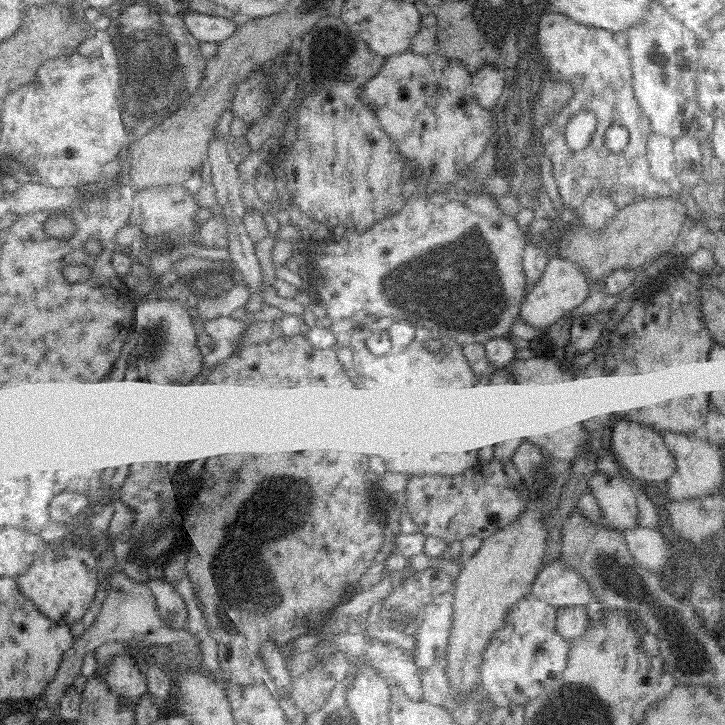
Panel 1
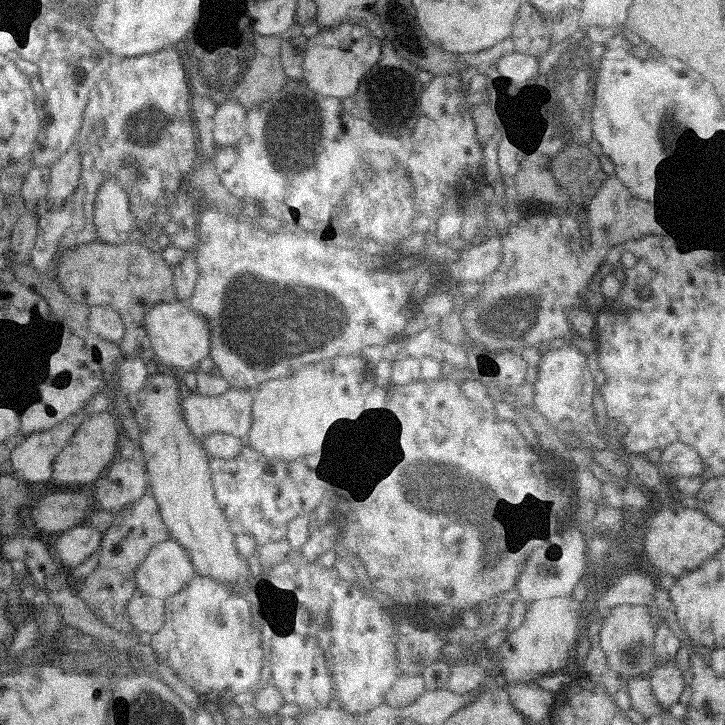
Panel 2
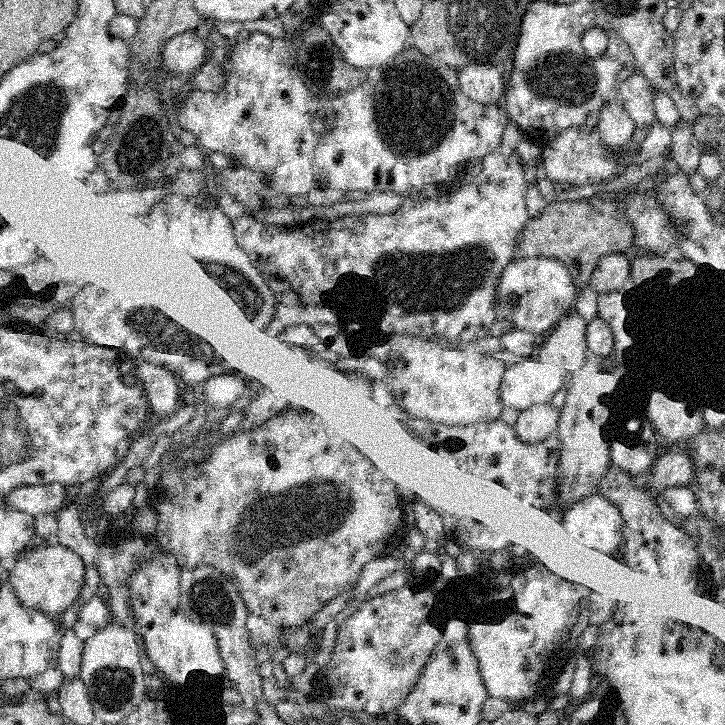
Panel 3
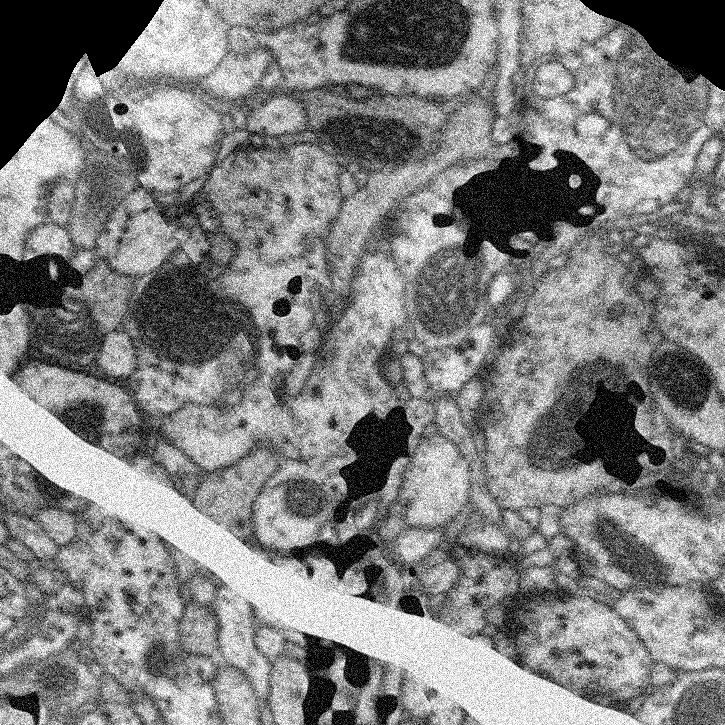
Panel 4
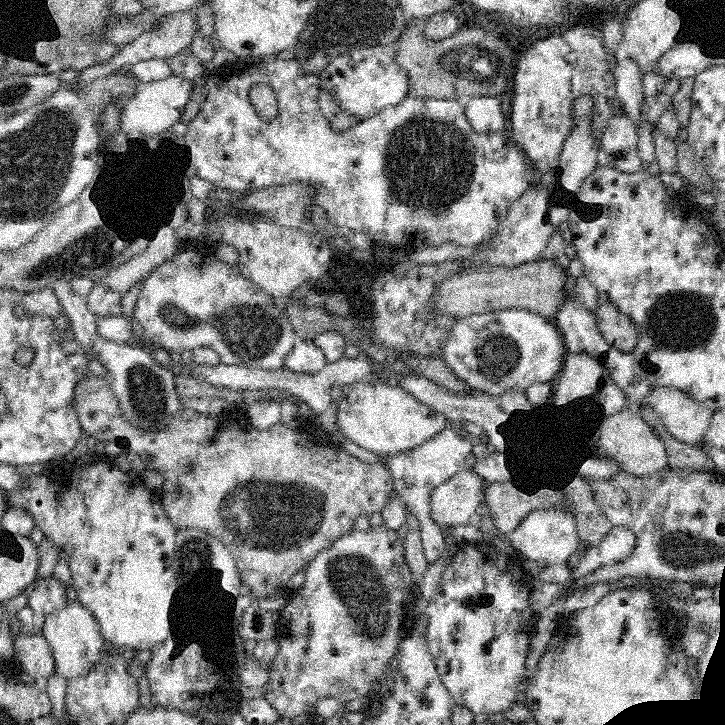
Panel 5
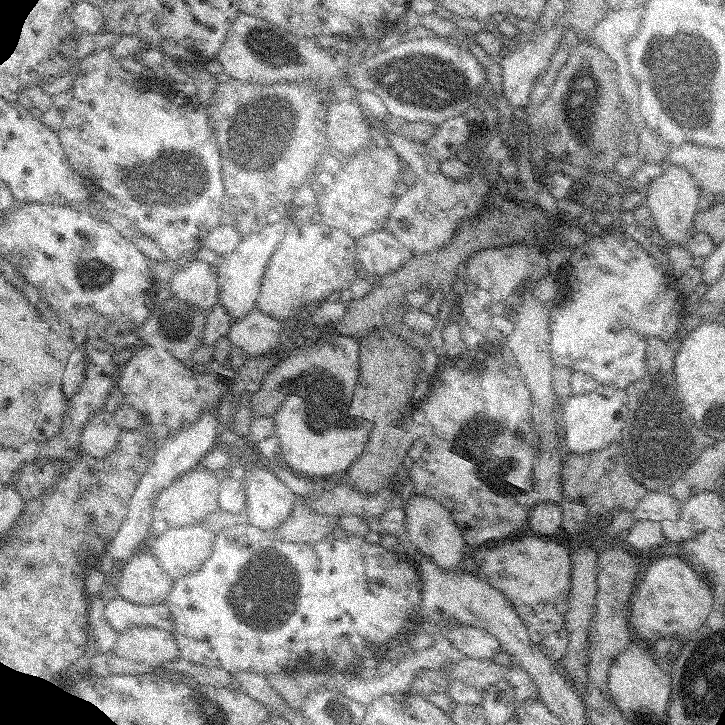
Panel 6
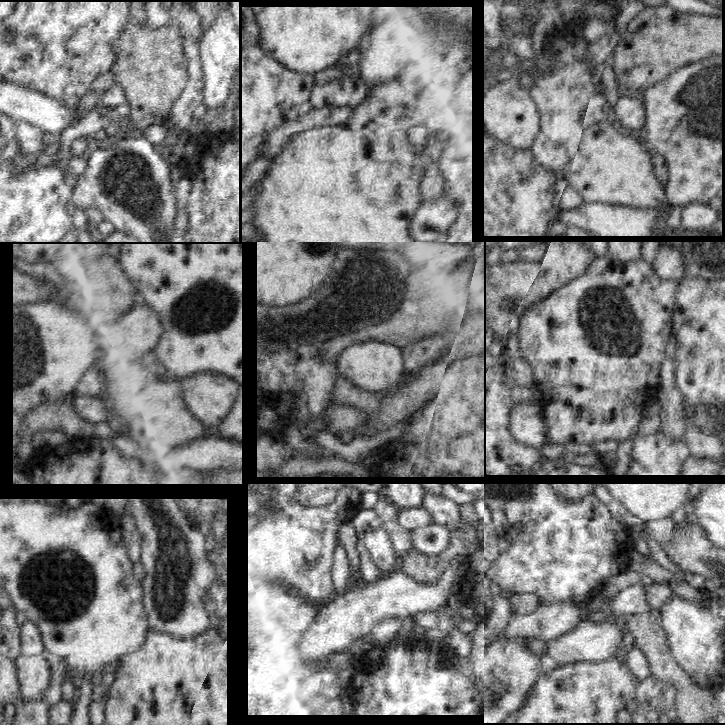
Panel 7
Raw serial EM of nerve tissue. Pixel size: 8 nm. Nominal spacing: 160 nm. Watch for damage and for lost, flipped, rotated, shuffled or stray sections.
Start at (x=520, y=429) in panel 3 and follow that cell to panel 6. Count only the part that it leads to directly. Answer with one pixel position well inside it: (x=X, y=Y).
(x=195, y=284)

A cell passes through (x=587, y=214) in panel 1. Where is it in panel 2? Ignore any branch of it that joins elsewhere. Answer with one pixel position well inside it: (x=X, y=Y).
(x=114, y=224)

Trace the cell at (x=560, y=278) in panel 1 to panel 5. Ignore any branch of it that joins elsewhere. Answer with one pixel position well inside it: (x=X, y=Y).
(x=502, y=351)

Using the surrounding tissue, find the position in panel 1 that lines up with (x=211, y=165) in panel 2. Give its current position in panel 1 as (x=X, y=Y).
(x=507, y=130)

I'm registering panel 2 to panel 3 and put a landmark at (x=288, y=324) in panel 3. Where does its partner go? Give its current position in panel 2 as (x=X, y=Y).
(x=430, y=349)

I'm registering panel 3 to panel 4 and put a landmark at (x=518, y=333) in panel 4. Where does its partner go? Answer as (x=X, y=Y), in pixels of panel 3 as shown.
(x=248, y=424)

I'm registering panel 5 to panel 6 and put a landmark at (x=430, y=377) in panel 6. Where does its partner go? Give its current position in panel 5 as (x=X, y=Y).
(x=403, y=256)

